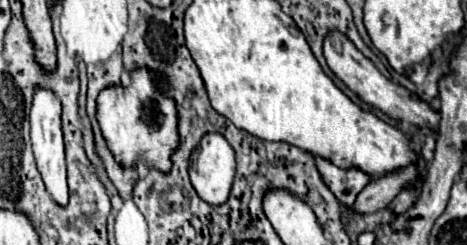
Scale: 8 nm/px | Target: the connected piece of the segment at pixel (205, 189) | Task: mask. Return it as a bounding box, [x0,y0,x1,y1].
[190,132,234,204]

